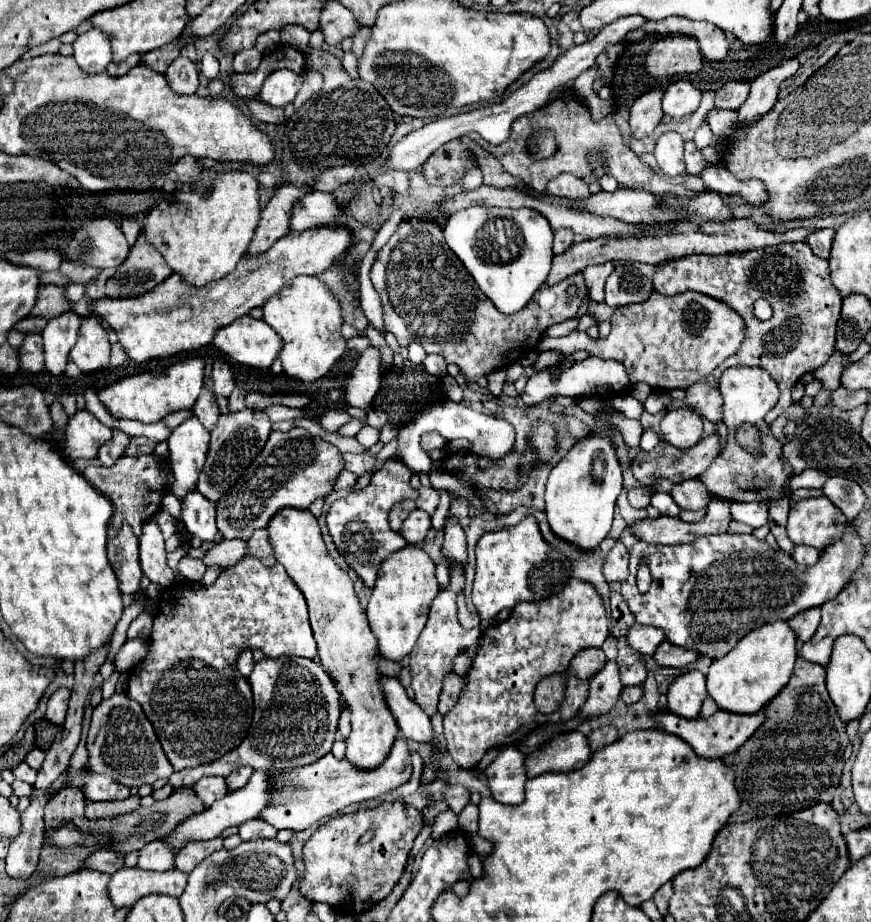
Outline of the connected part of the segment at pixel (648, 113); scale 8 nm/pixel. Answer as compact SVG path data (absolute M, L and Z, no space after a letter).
M659 88L649 90L635 100L635 104L631 106L631 118L629 118L635 138L649 136L655 130L655 126L661 122L661 118L665 116L661 108L661 100L663 100L663 90Z

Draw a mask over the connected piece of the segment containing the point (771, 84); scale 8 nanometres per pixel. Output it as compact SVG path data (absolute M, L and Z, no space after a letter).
M785 60L781 66L771 68L763 76L757 76L751 82L749 100L745 100L745 104L739 108L739 122L755 124L761 116L765 116L777 102L781 82L795 76L797 70L799 70L797 60Z

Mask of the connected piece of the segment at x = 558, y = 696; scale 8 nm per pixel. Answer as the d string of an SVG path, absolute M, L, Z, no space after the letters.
M549 676L543 678L537 684L535 690L535 704L539 712L555 712L559 702L563 700L563 690L565 690L565 676Z

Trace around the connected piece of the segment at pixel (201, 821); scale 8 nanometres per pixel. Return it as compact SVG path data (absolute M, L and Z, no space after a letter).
M253 770L249 782L245 788L237 790L237 792L231 792L227 796L223 796L221 800L217 800L213 806L209 806L207 810L191 816L189 820L185 820L169 838L169 846L173 848L173 852L179 852L185 844L189 844L191 840L211 840L211 838L217 838L221 836L221 832L229 826L241 826L243 822L247 820L253 820L255 816L261 814L261 810L269 804L269 796L271 796L271 778L267 772L261 772L261 770Z

